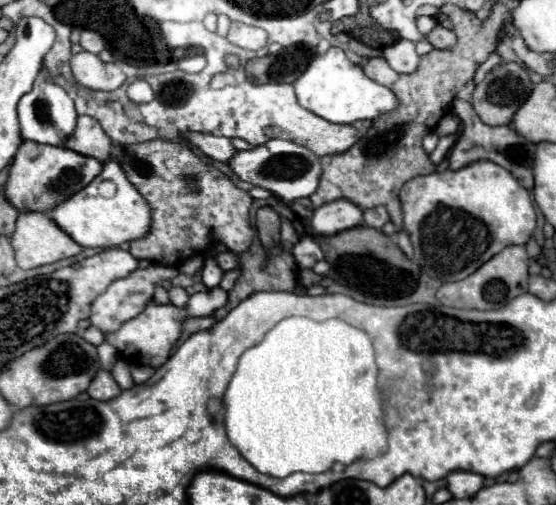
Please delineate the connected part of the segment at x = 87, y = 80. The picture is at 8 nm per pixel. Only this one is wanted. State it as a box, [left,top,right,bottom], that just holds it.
[71,51,125,91]

